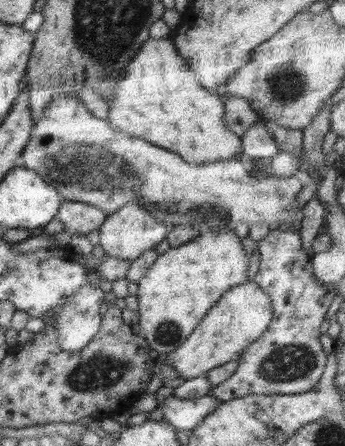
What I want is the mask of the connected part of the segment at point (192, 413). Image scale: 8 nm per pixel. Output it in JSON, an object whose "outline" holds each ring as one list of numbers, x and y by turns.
{"outline":[[211,395,193,400,178,399,169,396,161,401,160,407,165,421,177,430,193,430,209,413,212,413,222,402]]}

